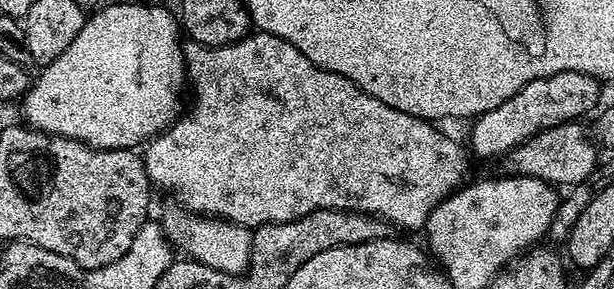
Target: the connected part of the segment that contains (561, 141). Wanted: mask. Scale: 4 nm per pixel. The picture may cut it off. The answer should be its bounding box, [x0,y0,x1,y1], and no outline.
[506,121,598,189]

